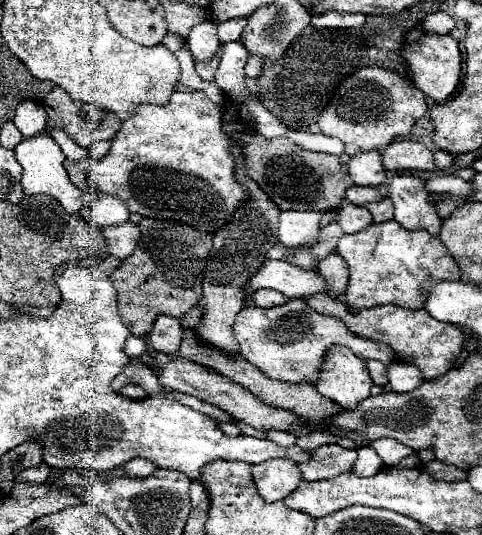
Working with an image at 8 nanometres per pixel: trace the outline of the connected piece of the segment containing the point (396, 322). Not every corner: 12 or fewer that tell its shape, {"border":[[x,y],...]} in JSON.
{"border":[[320,293],[304,301],[354,335],[386,343],[424,381],[446,375],[464,333],[424,309],[350,311]]}

